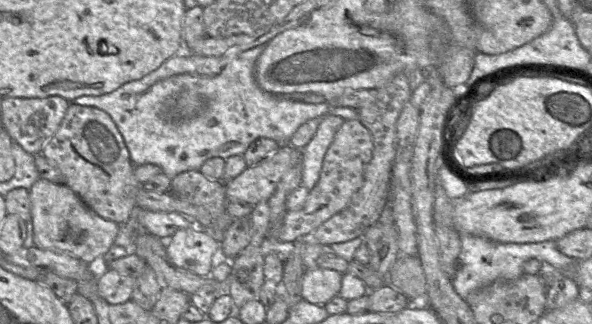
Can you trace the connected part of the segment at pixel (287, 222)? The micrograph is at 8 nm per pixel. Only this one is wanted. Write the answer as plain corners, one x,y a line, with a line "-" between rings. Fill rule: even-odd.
359,119
345,121
325,154
320,178
310,190
303,207
296,211
288,210
278,237
269,240
284,243
308,238
320,224
347,206
363,182
364,169
371,160
372,153
373,140
368,128

